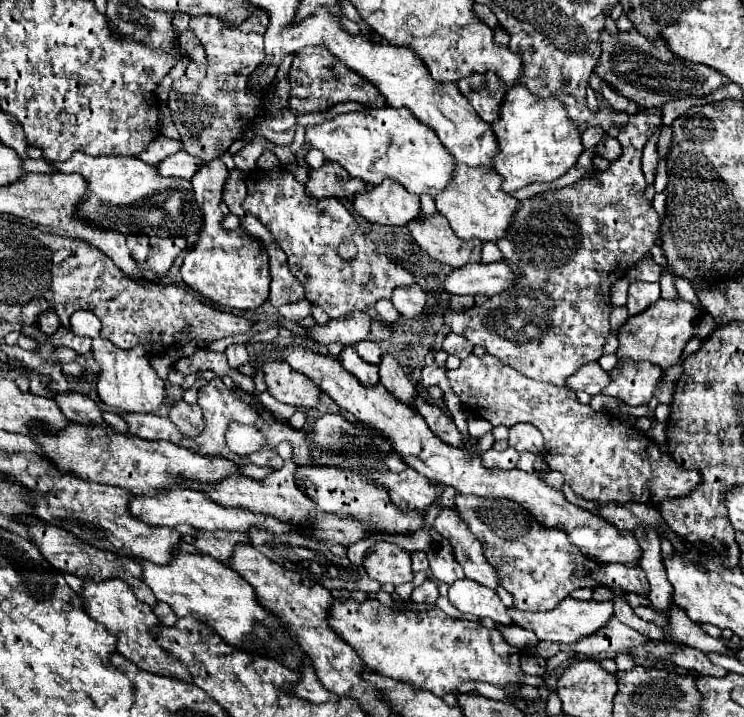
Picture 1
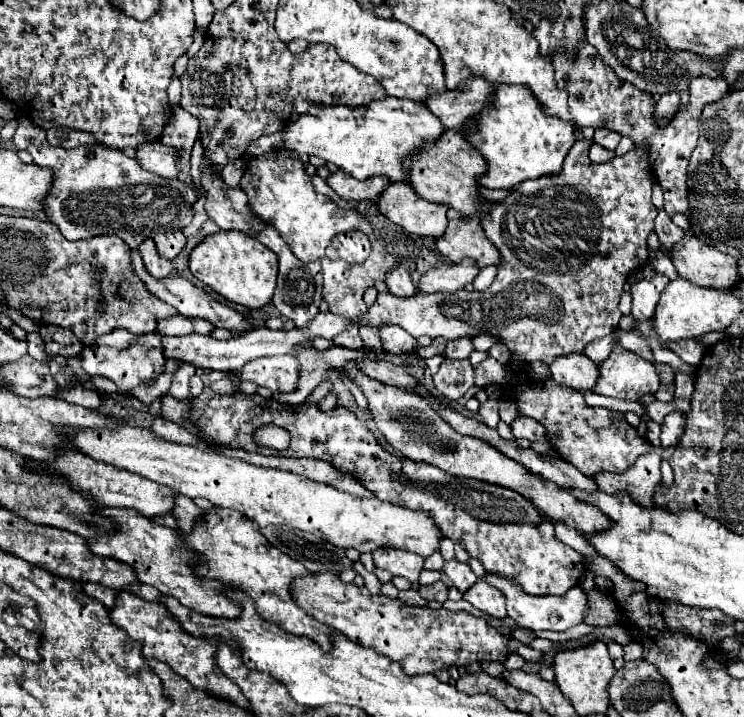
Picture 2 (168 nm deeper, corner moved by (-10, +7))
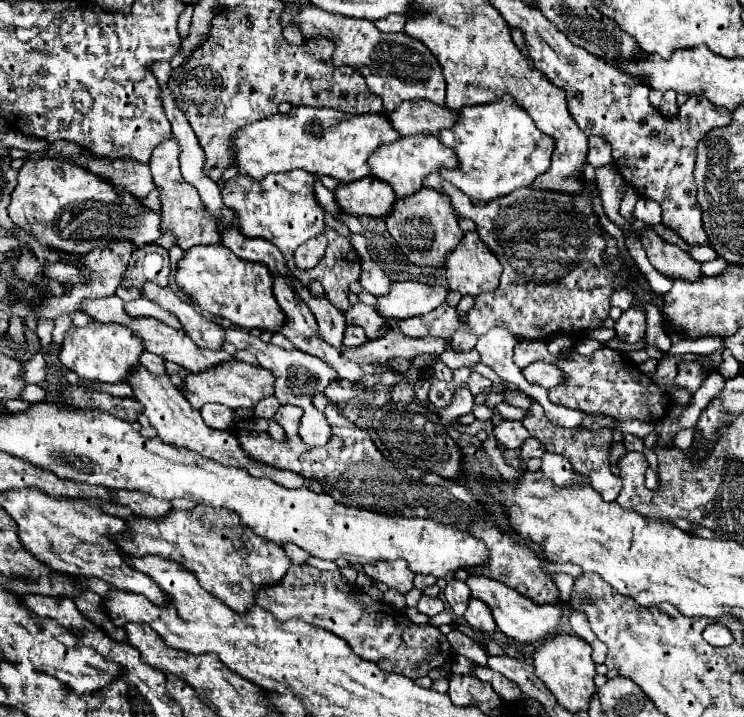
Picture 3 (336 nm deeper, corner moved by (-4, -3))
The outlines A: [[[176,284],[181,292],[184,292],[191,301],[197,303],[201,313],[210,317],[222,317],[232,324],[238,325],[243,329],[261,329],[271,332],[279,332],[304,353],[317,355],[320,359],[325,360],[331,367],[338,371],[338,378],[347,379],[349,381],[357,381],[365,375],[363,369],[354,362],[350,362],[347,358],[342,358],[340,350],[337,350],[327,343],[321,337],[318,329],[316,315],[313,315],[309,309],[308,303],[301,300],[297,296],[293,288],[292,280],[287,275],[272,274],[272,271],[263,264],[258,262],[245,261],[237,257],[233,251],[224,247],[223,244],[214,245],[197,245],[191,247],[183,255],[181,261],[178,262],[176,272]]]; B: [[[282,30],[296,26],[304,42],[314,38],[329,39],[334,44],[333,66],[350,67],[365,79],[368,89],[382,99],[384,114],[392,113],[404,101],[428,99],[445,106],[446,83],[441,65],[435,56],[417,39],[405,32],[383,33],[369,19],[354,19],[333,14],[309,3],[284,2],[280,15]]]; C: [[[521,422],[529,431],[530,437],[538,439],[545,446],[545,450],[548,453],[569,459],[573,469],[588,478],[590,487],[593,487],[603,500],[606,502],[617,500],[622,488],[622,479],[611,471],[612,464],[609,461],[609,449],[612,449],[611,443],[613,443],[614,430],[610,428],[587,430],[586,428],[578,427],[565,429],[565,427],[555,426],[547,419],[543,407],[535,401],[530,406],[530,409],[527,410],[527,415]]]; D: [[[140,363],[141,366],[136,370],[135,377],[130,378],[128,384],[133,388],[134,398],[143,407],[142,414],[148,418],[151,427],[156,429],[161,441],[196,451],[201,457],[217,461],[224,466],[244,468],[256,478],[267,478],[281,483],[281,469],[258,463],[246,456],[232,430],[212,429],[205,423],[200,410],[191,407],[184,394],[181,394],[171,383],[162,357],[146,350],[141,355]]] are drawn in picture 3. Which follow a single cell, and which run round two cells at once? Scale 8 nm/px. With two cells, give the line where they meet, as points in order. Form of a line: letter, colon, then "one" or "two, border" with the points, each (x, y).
A: two, border (273, 274), (272, 293), (284, 315), (277, 329), (278, 331)
B: one
C: one
D: two, border (141, 366), (144, 366), (154, 376), (167, 376)

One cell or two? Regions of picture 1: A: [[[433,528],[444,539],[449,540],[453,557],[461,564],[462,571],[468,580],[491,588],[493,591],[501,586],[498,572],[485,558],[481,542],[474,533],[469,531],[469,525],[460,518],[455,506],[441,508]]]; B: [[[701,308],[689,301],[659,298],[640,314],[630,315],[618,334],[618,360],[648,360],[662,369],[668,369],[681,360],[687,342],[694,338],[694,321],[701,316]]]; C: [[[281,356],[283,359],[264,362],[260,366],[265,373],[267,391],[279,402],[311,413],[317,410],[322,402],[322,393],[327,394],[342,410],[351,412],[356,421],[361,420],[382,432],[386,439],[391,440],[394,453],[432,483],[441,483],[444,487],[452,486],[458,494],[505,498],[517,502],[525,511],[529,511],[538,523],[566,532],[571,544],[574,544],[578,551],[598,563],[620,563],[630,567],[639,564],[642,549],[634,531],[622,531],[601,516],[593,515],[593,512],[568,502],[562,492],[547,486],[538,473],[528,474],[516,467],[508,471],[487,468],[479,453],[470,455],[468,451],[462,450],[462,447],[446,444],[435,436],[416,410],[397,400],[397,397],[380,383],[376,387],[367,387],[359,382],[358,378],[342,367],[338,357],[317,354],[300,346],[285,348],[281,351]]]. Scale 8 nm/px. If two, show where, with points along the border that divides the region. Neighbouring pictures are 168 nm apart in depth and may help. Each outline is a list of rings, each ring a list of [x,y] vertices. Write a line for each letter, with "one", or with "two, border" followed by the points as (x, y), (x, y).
A: one
B: one
C: two, border (281, 359), (294, 369), (308, 376), (322, 392)

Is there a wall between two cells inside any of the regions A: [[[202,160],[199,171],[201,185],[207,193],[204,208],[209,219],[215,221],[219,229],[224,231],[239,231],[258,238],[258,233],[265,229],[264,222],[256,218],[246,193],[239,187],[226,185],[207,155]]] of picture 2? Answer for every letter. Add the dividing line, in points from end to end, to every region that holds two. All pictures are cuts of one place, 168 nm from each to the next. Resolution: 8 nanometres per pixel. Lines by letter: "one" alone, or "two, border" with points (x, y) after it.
A: one

